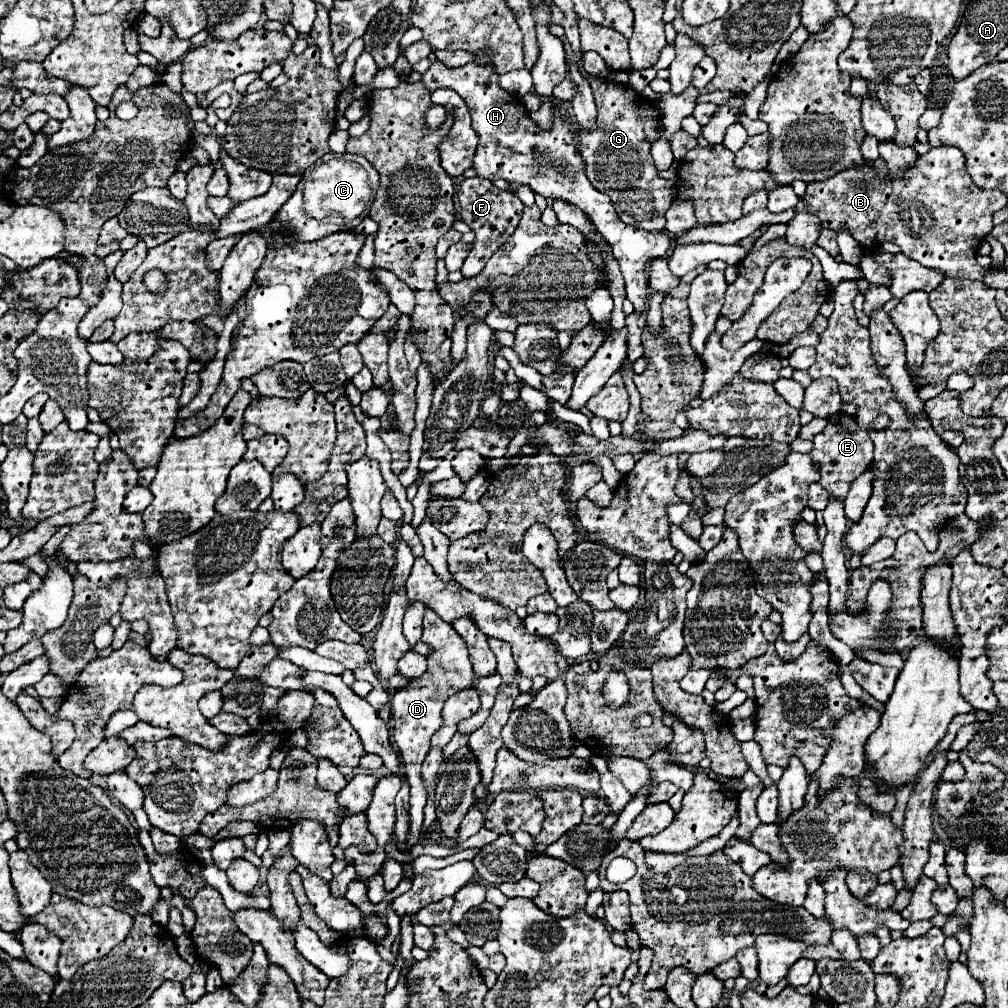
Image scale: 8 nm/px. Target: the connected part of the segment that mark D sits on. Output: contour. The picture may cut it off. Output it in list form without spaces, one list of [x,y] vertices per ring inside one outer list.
[[[431,609],[425,611],[421,641],[433,649],[433,653],[427,655],[427,661],[429,661],[427,673],[421,675],[419,679],[413,679],[405,689],[399,689],[393,693],[393,697],[391,697],[391,719],[389,719],[389,723],[393,721],[393,739],[395,739],[395,745],[399,747],[399,755],[401,755],[401,761],[405,765],[405,775],[411,783],[411,797],[409,797],[411,827],[407,833],[407,843],[405,843],[407,847],[413,847],[421,839],[423,807],[427,803],[425,787],[421,783],[421,763],[427,757],[427,751],[431,749],[431,743],[429,743],[431,735],[443,725],[443,715],[441,715],[443,703],[453,693],[457,693],[461,689],[469,689],[475,683],[475,689],[481,697],[481,707],[477,711],[477,727],[475,727],[475,729],[479,729],[485,723],[485,719],[493,707],[497,687],[501,685],[501,677],[497,671],[491,675],[485,675],[485,679],[475,679],[475,671],[471,667],[471,659],[467,653],[467,643],[463,643],[463,637],[451,627],[451,623],[445,623]]]

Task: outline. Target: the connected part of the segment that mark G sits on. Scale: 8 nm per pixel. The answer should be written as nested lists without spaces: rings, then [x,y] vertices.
[[[591,75],[587,77],[587,81],[593,89],[593,97],[595,97],[597,111],[599,111],[597,125],[595,125],[595,131],[591,131],[591,133],[585,133],[583,127],[579,127],[579,125],[575,125],[575,131],[579,131],[577,147],[587,163],[589,181],[593,183],[595,189],[599,189],[611,197],[613,207],[619,213],[623,223],[651,231],[651,233],[665,233],[665,211],[677,197],[677,185],[675,185],[675,181],[659,177],[659,171],[657,171],[653,157],[649,153],[651,143],[659,137],[659,129],[661,129],[659,109],[649,99],[635,93],[629,85],[617,85],[609,79],[591,77]]]

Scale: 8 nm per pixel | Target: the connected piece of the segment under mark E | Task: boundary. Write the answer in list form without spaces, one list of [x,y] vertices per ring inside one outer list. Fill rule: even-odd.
[[[839,411],[835,415],[831,415],[827,419],[827,427],[823,433],[813,437],[813,449],[811,449],[811,459],[815,463],[815,467],[819,467],[821,479],[819,485],[833,497],[843,501],[847,491],[849,491],[849,483],[859,477],[869,465],[871,465],[871,455],[873,455],[873,443],[867,435],[865,429],[861,429],[853,417],[849,417],[847,413]]]

